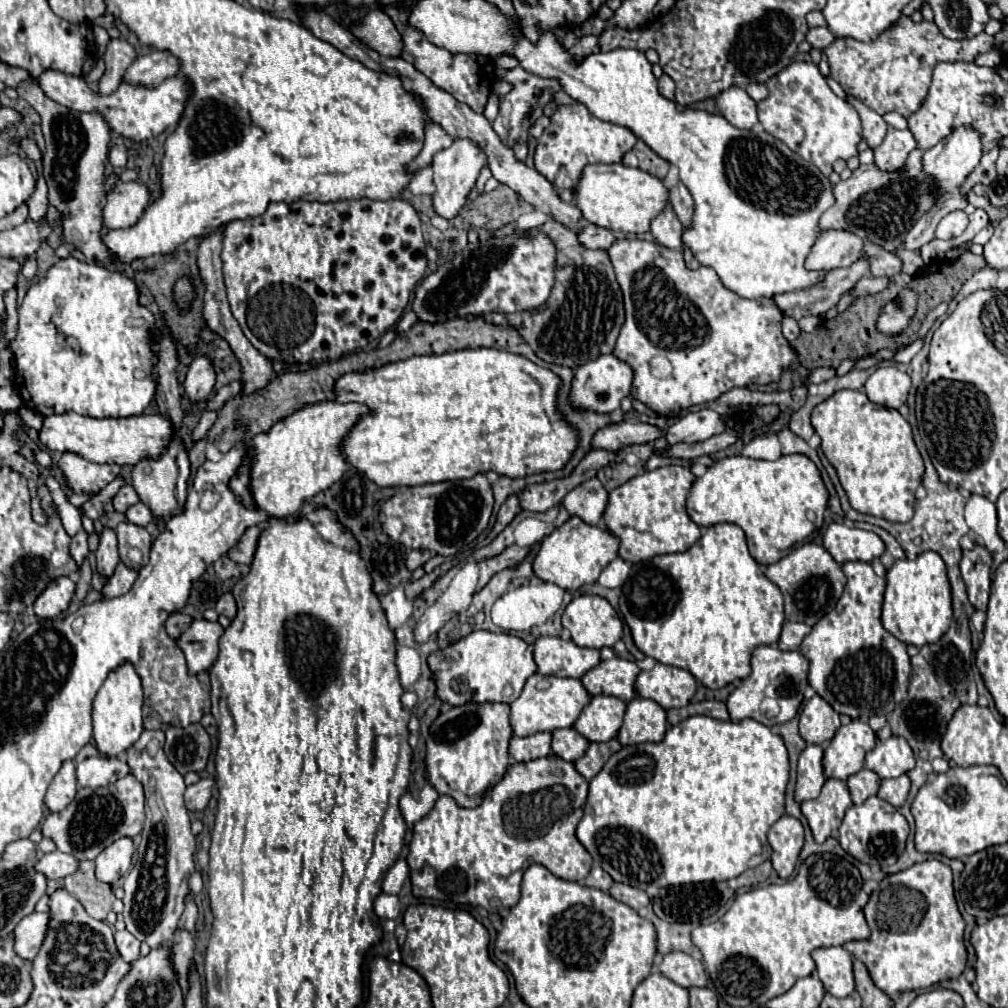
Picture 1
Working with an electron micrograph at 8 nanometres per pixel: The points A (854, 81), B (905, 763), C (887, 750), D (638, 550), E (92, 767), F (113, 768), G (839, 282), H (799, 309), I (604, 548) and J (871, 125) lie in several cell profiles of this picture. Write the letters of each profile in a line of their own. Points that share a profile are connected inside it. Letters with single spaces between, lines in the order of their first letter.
A
B C
D
E F
G H
I
J

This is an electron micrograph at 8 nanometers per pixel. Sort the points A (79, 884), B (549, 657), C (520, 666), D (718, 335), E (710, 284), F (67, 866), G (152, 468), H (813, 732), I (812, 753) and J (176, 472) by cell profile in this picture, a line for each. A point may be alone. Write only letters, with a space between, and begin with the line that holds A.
A
B
C
D E
F
G J
H
I

